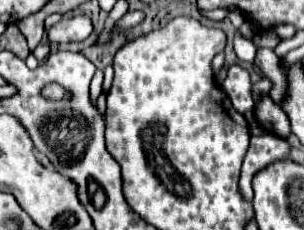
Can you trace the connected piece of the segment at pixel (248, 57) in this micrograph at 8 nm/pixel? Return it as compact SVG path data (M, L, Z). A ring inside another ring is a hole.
M236 31L236 35L234 35L234 51L236 51L236 55L238 55L238 59L242 59L242 61L254 61L254 55L256 55L256 47L254 47L254 43L250 41L250 39L246 39L240 31Z

